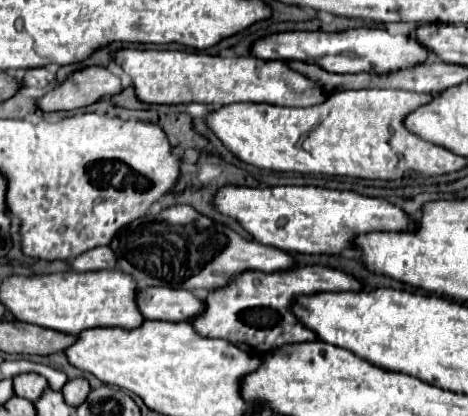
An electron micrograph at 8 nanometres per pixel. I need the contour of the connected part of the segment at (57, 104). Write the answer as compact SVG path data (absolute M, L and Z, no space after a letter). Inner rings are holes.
M88 67L70 75L70 79L58 87L54 87L48 95L44 95L38 105L42 111L72 111L80 107L88 107L108 95L122 93L120 77L110 73L104 67Z

